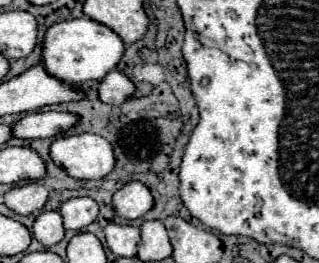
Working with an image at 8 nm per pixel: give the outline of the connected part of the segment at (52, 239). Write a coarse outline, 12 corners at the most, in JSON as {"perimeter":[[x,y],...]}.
{"perimeter":[[42,212],[32,234],[44,246],[64,238],[60,212]]}

